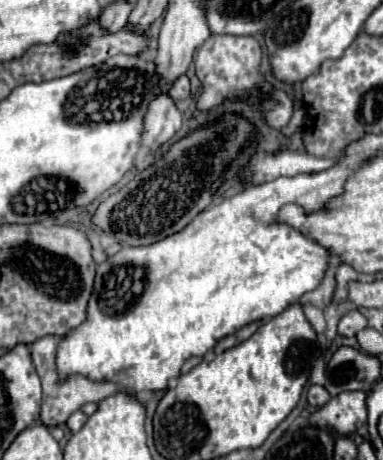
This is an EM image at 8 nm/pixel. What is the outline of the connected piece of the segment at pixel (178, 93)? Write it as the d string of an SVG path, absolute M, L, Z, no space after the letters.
M182 76L182 78L178 78L176 84L172 86L170 96L172 96L174 100L180 100L180 98L186 98L188 94L190 94L190 82L188 82L186 76Z

